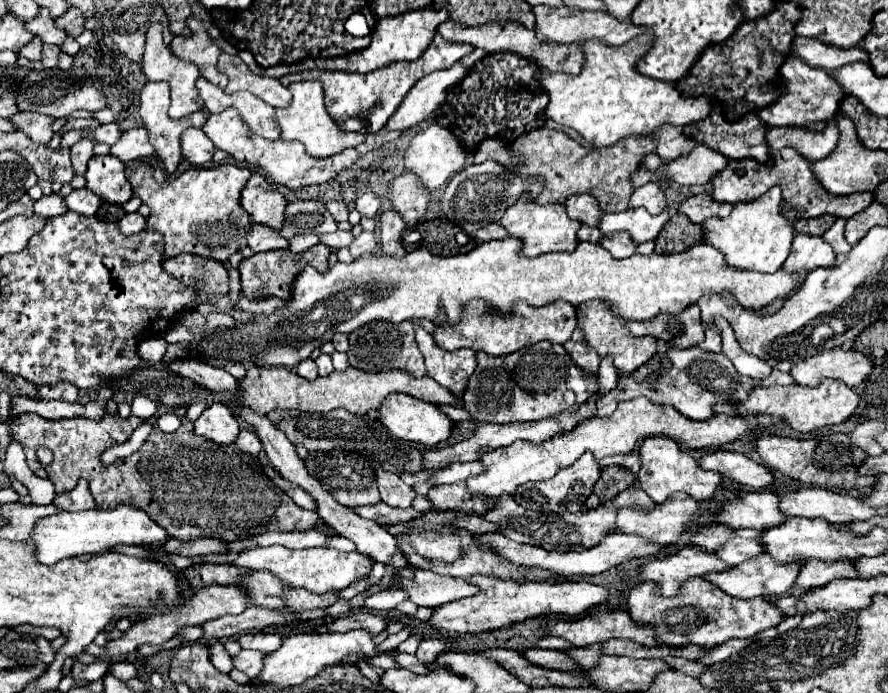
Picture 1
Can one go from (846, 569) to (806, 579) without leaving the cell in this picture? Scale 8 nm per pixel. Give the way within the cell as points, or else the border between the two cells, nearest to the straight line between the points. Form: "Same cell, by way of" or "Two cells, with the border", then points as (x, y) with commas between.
Same cell, by way of (826, 574)

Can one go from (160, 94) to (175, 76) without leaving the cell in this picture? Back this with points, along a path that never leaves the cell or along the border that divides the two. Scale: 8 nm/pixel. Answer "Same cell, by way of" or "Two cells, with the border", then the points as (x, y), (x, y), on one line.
Two cells, with the border (149, 81), (166, 81), (170, 85), (171, 104), (168, 114), (173, 119), (188, 117), (198, 110), (205, 109)

